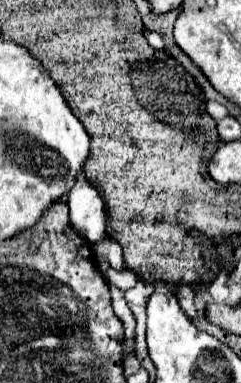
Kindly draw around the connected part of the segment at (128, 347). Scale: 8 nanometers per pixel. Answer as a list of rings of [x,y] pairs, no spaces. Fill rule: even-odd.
[[[110,286],[110,294],[112,294],[112,308],[116,312],[116,316],[124,322],[124,334],[126,334],[126,340],[124,340],[124,356],[132,354],[134,352],[134,316],[124,300],[124,292],[122,290],[116,290],[116,286]]]

